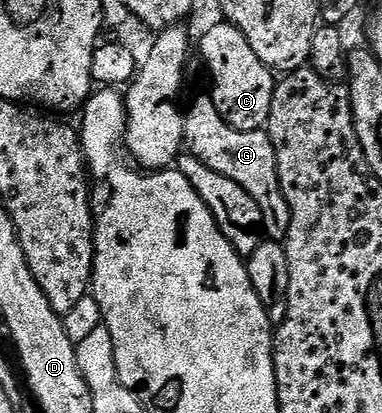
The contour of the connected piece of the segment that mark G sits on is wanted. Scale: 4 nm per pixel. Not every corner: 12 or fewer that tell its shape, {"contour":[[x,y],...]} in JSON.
{"contour":[[211,96],[186,110],[190,156],[241,183],[264,234],[286,242],[289,203],[263,129],[237,131]]}

